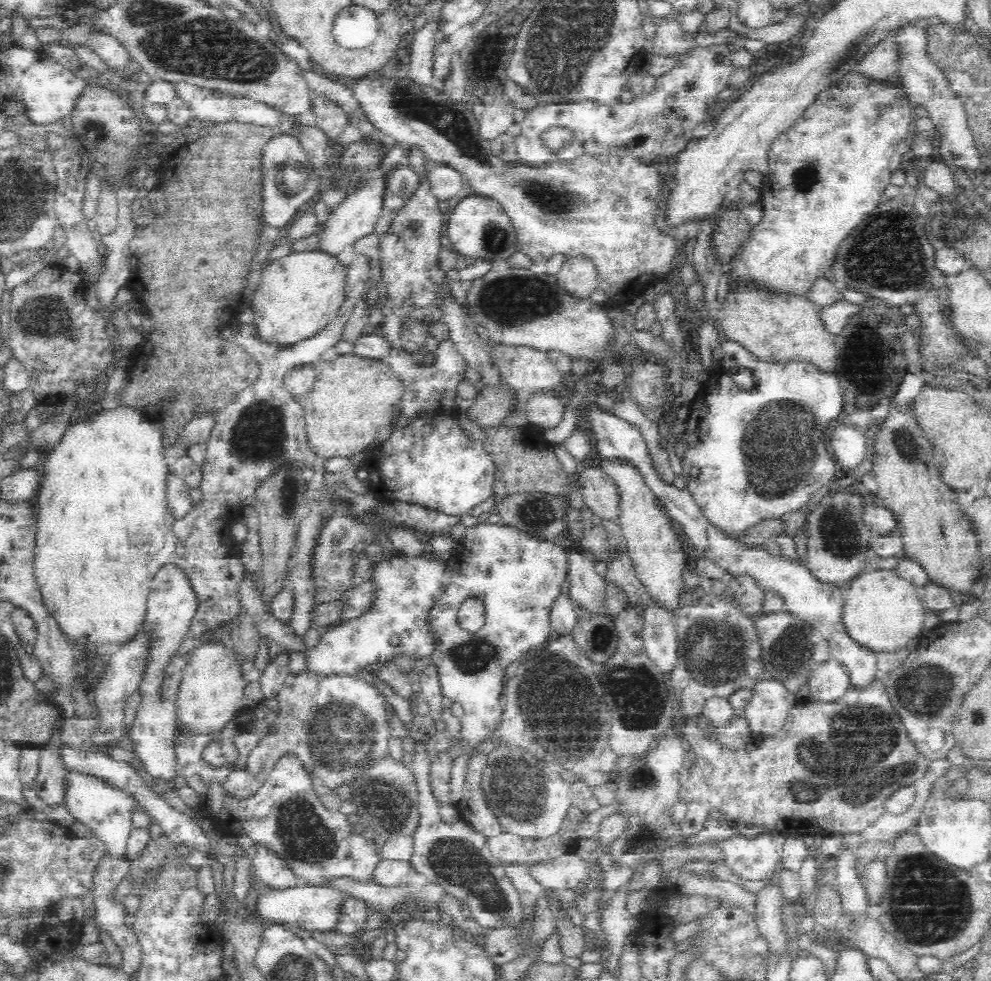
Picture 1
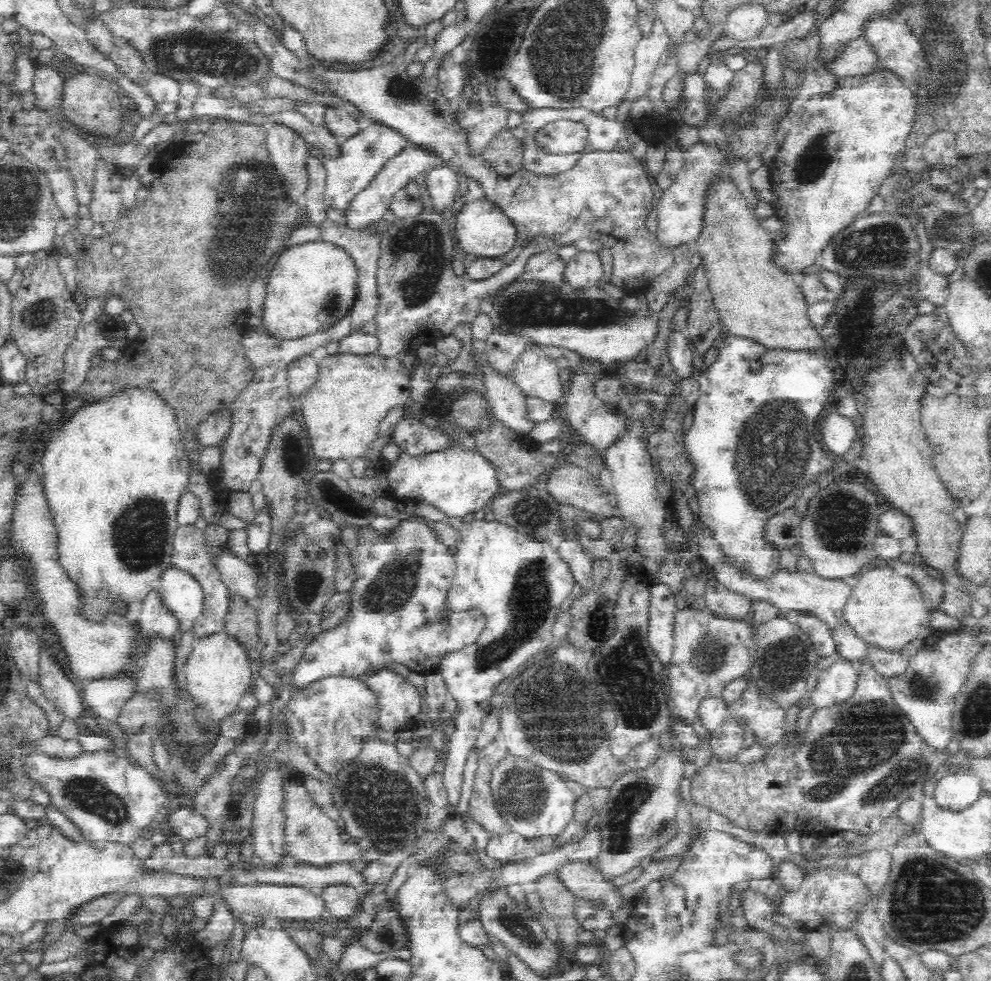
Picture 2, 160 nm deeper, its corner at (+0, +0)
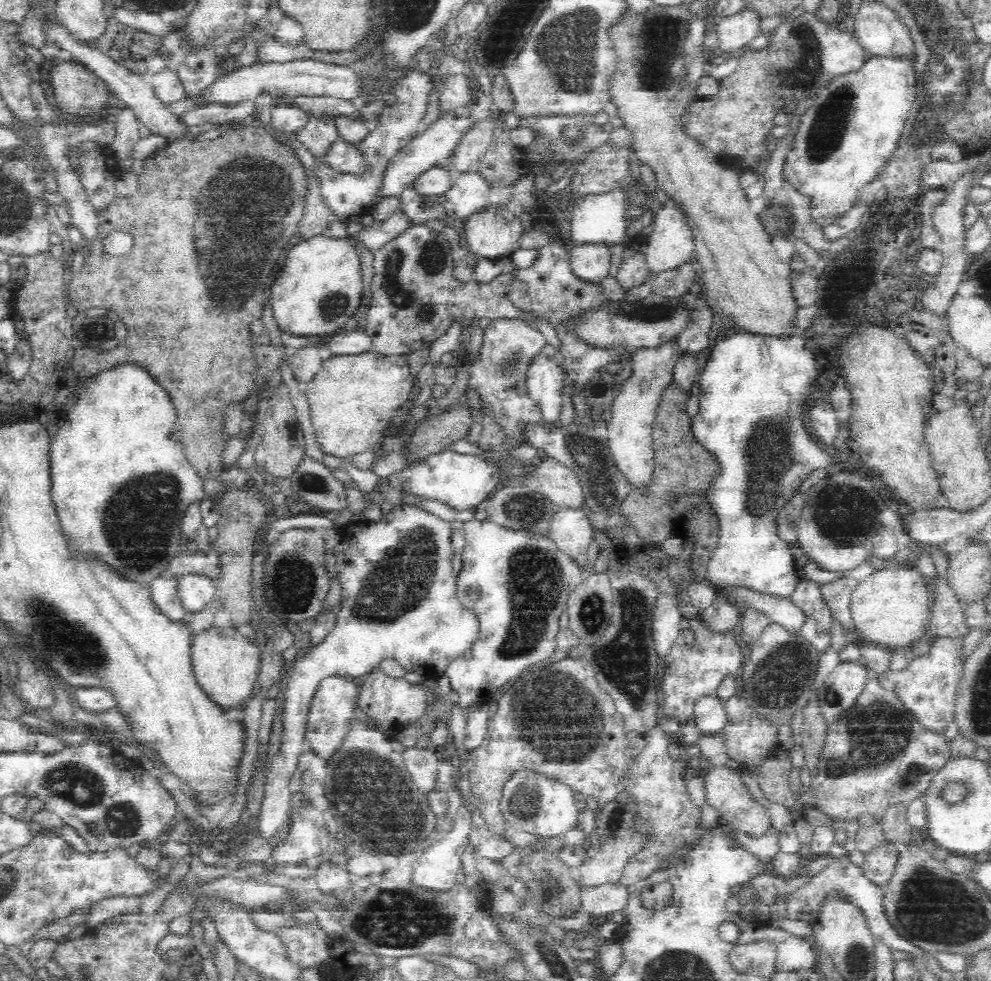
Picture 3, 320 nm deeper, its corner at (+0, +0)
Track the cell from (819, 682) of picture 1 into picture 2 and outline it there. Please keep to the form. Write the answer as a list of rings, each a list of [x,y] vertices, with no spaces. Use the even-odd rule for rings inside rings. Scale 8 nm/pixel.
[[[838,659],[818,673],[815,690],[809,695],[814,709],[834,707],[843,704],[854,694],[859,671],[846,659]]]

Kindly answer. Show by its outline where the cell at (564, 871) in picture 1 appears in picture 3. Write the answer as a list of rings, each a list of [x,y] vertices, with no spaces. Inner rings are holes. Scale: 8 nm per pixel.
[[[616,884],[579,885],[581,905],[595,916],[595,922],[608,919],[613,912],[620,912],[628,902],[627,886]]]

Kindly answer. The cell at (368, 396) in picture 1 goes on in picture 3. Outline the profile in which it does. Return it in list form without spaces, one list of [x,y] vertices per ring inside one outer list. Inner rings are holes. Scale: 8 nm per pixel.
[[[366,352],[355,356],[329,356],[325,354],[321,368],[312,382],[307,383],[304,390],[310,406],[310,422],[316,434],[316,440],[325,455],[339,459],[350,459],[355,454],[372,451],[383,436],[387,421],[393,418],[395,411],[414,390],[416,374],[410,370],[410,362],[406,355],[381,356],[374,352]]]

